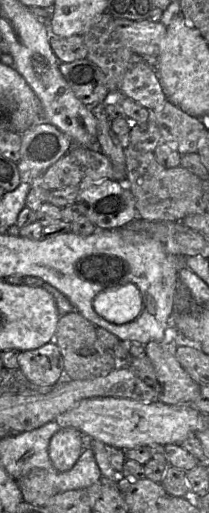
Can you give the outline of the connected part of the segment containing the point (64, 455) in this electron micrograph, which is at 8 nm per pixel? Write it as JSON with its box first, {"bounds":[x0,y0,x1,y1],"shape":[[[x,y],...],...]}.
{"bounds":[49,427,83,472],"shape":[[[72,427],[60,428],[49,443],[49,458],[60,472],[70,470],[83,452],[83,433]]]}

